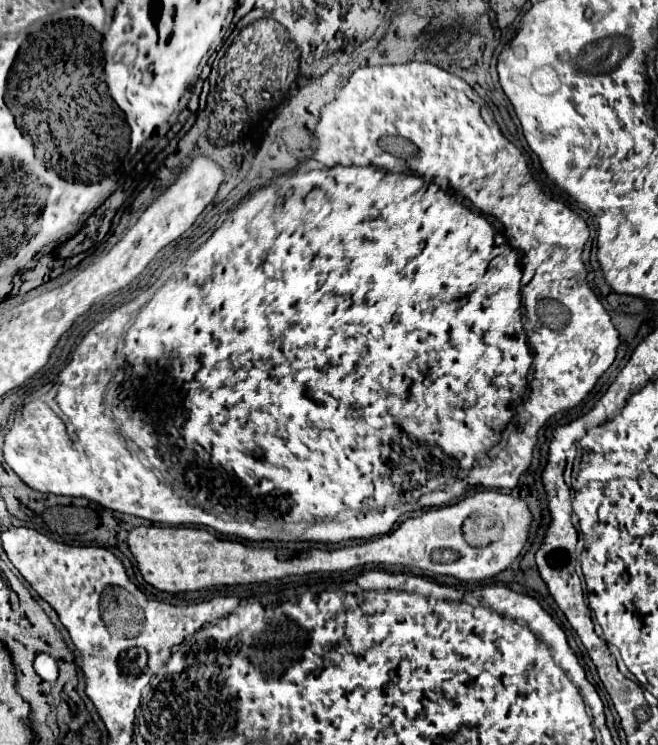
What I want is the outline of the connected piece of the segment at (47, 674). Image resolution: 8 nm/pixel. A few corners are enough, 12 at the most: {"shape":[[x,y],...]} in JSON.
{"shape":[[46,653],[34,659],[34,671],[48,683],[58,677],[54,659]]}

